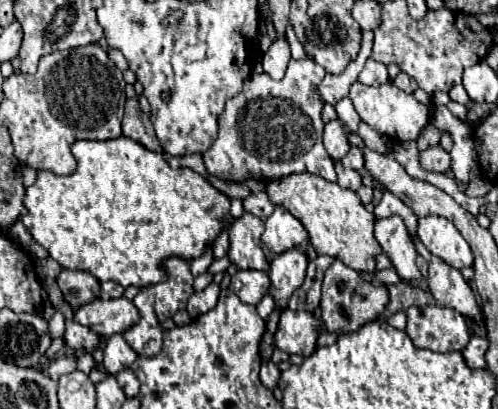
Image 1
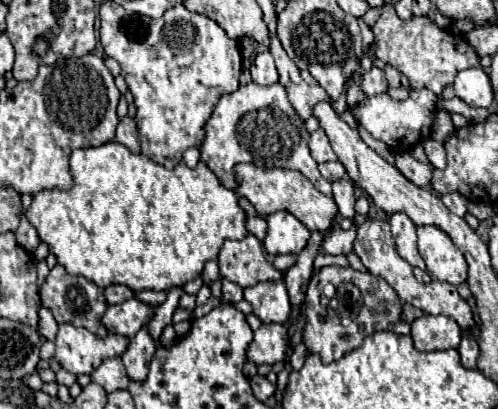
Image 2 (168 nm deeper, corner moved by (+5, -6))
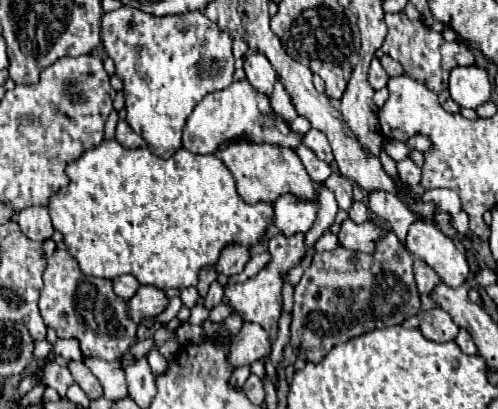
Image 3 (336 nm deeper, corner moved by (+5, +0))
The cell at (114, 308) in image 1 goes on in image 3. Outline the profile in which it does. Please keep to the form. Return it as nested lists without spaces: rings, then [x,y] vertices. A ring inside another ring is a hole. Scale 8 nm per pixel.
[[[142,285],[136,295],[132,299],[128,299],[128,317],[134,323],[142,323],[146,319],[158,317],[168,305],[168,299],[164,295],[164,291],[150,287],[150,285]]]

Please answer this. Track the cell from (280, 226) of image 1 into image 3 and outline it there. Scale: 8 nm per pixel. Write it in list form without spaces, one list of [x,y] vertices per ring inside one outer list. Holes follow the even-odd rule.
[[[282,195],[274,201],[274,225],[284,237],[292,237],[296,233],[306,233],[318,211],[316,201],[300,201],[292,195]]]

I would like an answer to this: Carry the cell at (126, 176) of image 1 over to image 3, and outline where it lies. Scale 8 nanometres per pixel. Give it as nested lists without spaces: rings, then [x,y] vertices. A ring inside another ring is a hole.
[[[116,139],[102,141],[98,147],[86,149],[68,165],[70,185],[56,191],[48,201],[54,229],[64,235],[68,253],[78,261],[84,275],[114,279],[134,275],[140,285],[158,289],[184,289],[198,283],[198,271],[218,261],[220,251],[228,243],[254,245],[272,221],[272,205],[244,203],[236,193],[236,181],[226,165],[216,157],[194,155],[178,149],[172,159],[160,159],[148,147],[126,149]]]

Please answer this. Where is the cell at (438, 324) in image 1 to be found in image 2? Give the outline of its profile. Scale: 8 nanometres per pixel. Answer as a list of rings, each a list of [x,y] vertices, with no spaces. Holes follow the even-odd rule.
[[[424,315],[412,323],[412,339],[418,351],[456,349],[462,331],[456,321],[444,315]]]

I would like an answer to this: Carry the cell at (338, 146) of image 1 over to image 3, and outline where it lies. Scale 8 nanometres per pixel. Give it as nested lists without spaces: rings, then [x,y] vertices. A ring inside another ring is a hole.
[[[310,129],[306,135],[304,135],[304,145],[310,147],[322,161],[326,163],[332,163],[334,161],[334,155],[332,155],[332,147],[326,139],[326,135],[318,129]]]

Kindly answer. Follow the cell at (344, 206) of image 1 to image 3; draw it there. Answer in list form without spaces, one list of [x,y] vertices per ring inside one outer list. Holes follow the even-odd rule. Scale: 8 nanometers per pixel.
[[[236,141],[236,145],[224,145],[216,157],[228,167],[228,171],[236,179],[236,187],[240,197],[246,203],[274,203],[280,195],[294,195],[302,201],[314,201],[316,189],[314,183],[298,159],[296,151],[280,149],[274,145],[248,145],[248,141]]]

